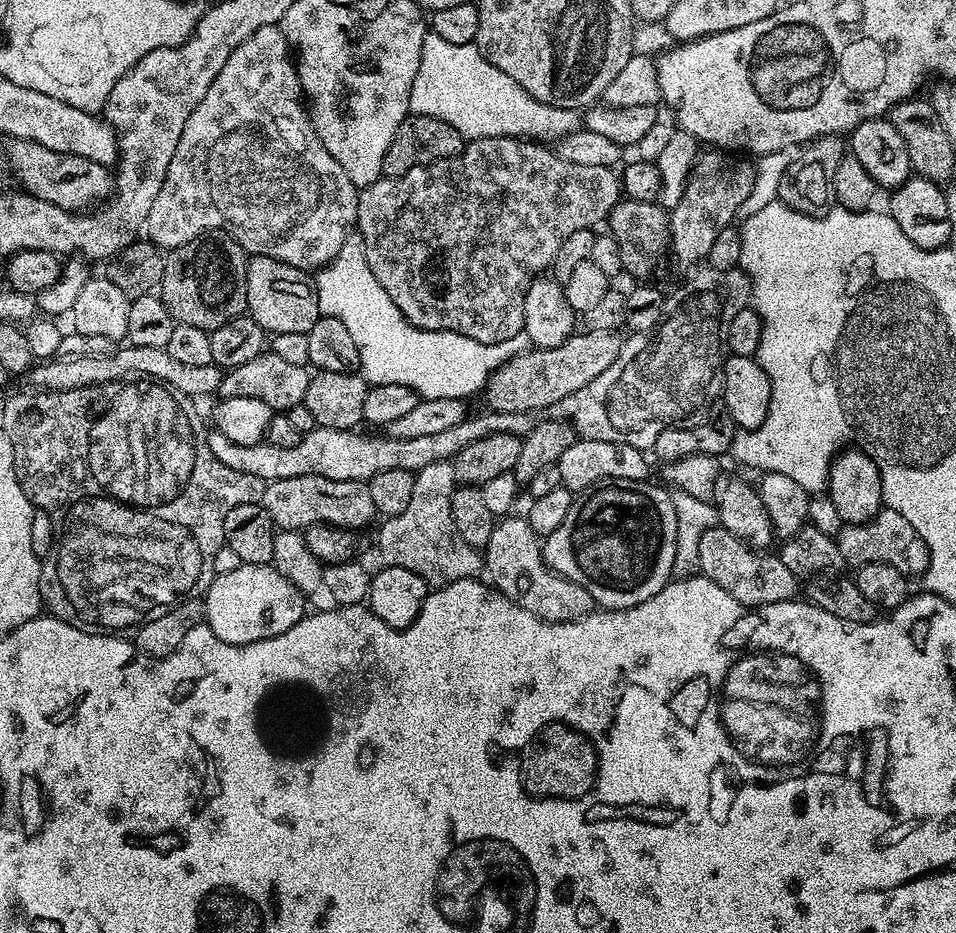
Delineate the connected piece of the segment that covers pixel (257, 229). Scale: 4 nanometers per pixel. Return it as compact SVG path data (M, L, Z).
M275 24L262 26L250 34L238 47L226 58L226 64L210 82L210 88L206 90L206 96L198 106L194 106L194 114L186 118L186 126L182 129L182 138L178 138L178 146L174 149L174 158L170 158L170 170L166 170L166 182L162 182L162 190L158 190L158 198L154 198L154 206L150 206L146 236L151 243L161 250L171 250L182 246L186 242L205 234L224 233L237 240L243 246L245 252L252 256L269 256L275 260L286 262L295 268L305 270L319 270L325 264L336 257L342 250L342 246L348 241L348 237L356 228L356 211L358 210L358 190L350 178L346 178L346 170L330 158L330 150L322 146L318 134L314 130L312 120L308 117L308 109L302 103L300 91L300 79L296 73L293 53L288 47L288 39L280 33Z

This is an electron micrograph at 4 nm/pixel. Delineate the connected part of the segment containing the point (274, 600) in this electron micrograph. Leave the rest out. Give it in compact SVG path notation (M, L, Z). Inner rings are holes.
M242 564L231 574L212 577L212 585L202 597L206 627L231 644L249 644L274 638L306 615L305 597L289 580L271 566Z

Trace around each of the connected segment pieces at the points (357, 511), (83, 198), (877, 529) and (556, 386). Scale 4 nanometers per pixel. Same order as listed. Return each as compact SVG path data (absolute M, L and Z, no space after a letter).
M317 476L269 480L264 485L262 503L273 525L285 532L298 532L315 524L361 530L378 516L368 485L362 480L335 480Z
M8 138L3 143L4 152L8 155L8 168L17 176L24 187L20 188L27 195L36 196L39 200L50 202L68 212L91 209L97 202L103 202L113 195L114 176L107 164L90 162L90 158L46 150L46 146L33 140Z
M886 506L880 509L873 520L868 520L865 524L844 524L835 541L845 565L848 566L855 565L857 561L860 564L883 562L893 564L898 571L905 574L922 574L928 569L926 542L917 536L914 526L910 526L910 522L906 522L906 518L898 514L898 510L890 510Z
M584 330L581 333L573 333L556 347L530 348L495 368L482 390L485 407L489 411L514 412L518 416L523 412L551 409L562 398L592 382L618 358L624 341L619 333L612 331Z

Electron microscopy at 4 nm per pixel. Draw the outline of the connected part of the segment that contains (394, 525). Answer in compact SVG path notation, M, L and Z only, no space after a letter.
M451 460L430 462L430 466L422 466L422 470L414 473L414 491L406 510L387 517L376 536L376 548L385 565L411 570L433 589L481 575L481 553L462 542L462 534L454 527L454 518L450 518L450 498L455 487L456 475Z

